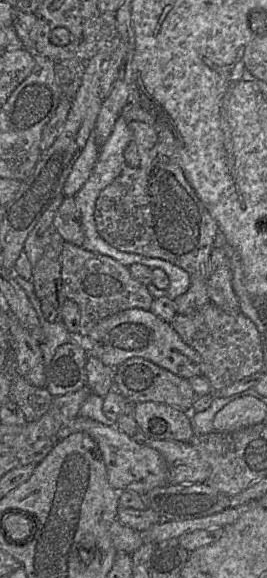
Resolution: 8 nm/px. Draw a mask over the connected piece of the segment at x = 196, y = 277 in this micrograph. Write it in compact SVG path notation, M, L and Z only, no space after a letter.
M134 93L132 101L137 101L156 119L157 156L153 161L141 161L138 168L125 166L121 174L100 192L94 212L96 228L100 236L119 251L159 258L185 270L190 277L190 287L184 294L176 297L174 303L177 314L193 316L210 303L208 295L210 254L219 228L186 180L177 162L176 143L169 126L158 116L151 102L144 95Z

